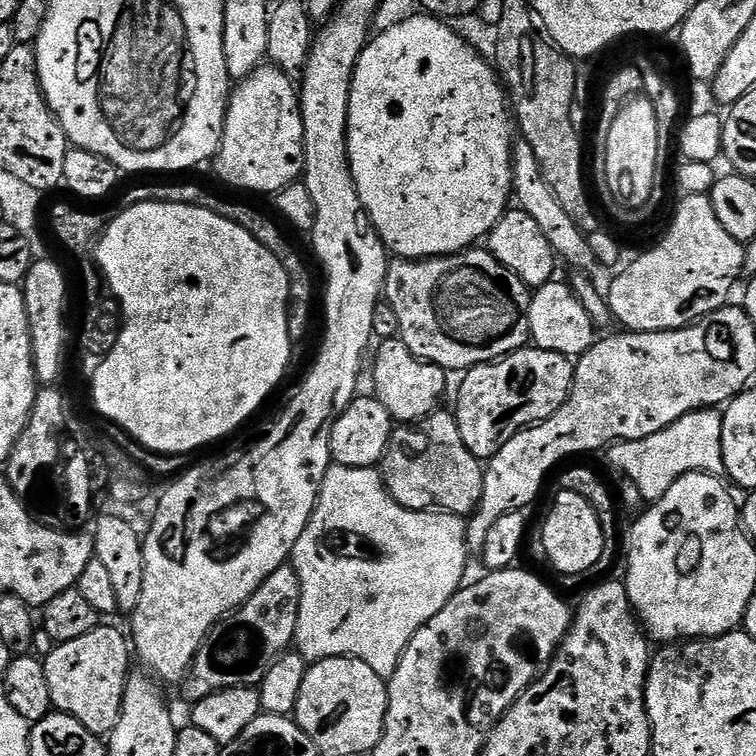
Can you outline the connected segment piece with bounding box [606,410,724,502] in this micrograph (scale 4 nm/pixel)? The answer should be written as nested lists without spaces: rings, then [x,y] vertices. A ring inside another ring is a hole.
[[[716,410],[691,412],[682,418],[678,418],[678,422],[658,430],[658,434],[650,434],[641,440],[625,440],[611,445],[607,449],[606,455],[608,455],[609,462],[640,491],[641,498],[648,500],[644,502],[655,502],[662,498],[662,494],[666,494],[666,490],[670,490],[670,486],[674,486],[674,482],[678,482],[678,478],[682,478],[691,472],[708,472],[711,476],[724,476],[722,415]]]

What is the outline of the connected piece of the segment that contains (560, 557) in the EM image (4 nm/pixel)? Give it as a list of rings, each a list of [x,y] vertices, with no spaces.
[[[557,491],[556,501],[544,520],[544,529],[540,532],[540,540],[544,543],[544,552],[548,560],[564,576],[580,576],[591,573],[595,564],[601,563],[605,558],[604,547],[606,541],[602,534],[602,522],[598,522],[598,514],[582,498],[582,494]]]

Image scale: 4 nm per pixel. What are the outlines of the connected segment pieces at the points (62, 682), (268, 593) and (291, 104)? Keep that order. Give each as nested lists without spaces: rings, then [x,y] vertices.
[[[101,626],[74,638],[74,642],[57,644],[43,657],[46,683],[50,685],[50,698],[55,711],[78,718],[86,730],[101,738],[114,730],[122,710],[124,687],[128,681],[130,640],[116,628]]]
[[[285,566],[274,570],[274,574],[270,574],[270,578],[266,578],[258,590],[254,590],[254,594],[241,608],[228,613],[224,619],[218,621],[212,628],[212,633],[201,644],[190,669],[190,675],[183,681],[182,689],[184,688],[185,694],[189,696],[189,701],[195,702],[204,696],[231,688],[256,688],[259,686],[262,678],[266,678],[272,663],[293,647],[301,598],[302,586],[298,574],[291,566]]]
[[[265,62],[260,67],[254,69],[247,78],[239,81],[231,89],[228,97],[228,110],[224,114],[224,137],[220,143],[220,148],[216,152],[214,167],[216,172],[232,188],[245,188],[248,192],[269,192],[275,194],[297,183],[304,175],[304,127],[302,126],[302,114],[300,113],[300,94],[297,85],[292,85],[293,77],[280,68],[275,68],[270,62]]]

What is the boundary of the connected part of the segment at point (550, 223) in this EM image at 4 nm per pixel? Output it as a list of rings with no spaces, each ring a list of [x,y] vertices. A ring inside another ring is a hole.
[[[523,138],[517,139],[512,149],[512,191],[515,203],[526,214],[530,214],[534,222],[538,222],[542,234],[546,234],[546,242],[550,242],[550,246],[563,263],[565,260],[568,264],[590,266],[596,262],[595,255],[591,252],[588,236],[578,228],[574,218],[570,218],[570,215],[563,210],[558,198],[555,197],[554,190],[543,177],[542,168],[534,156],[534,150]]]

